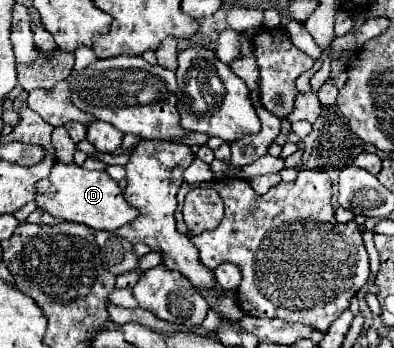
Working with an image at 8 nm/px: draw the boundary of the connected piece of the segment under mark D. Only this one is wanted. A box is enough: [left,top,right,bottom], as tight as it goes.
[35,161,137,231]

